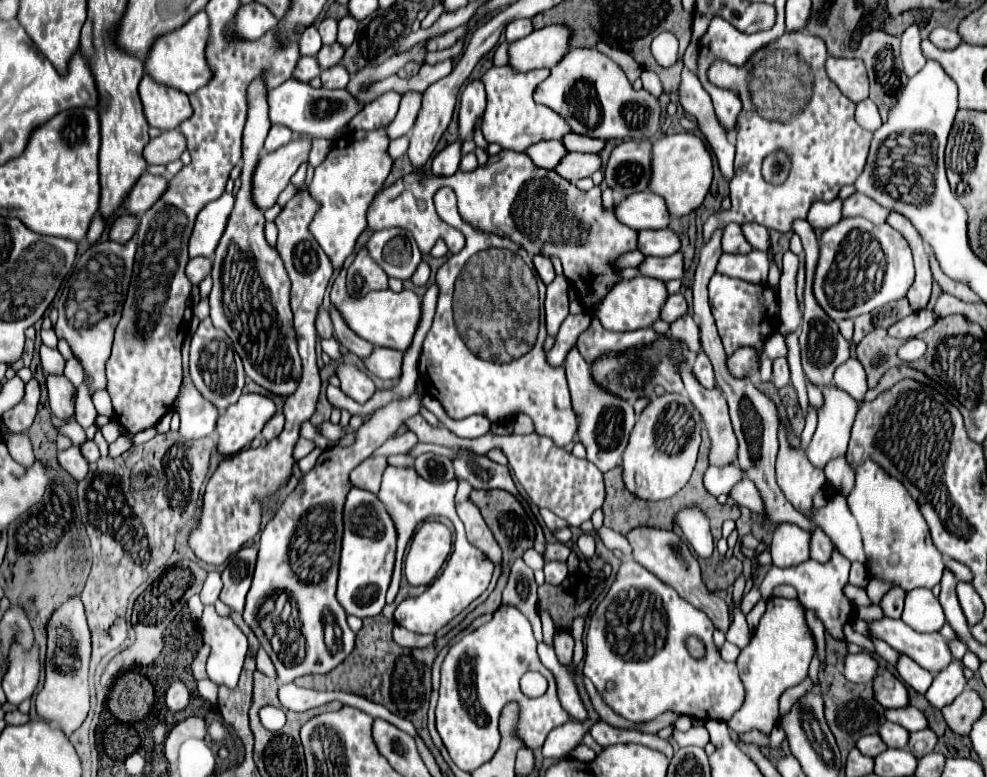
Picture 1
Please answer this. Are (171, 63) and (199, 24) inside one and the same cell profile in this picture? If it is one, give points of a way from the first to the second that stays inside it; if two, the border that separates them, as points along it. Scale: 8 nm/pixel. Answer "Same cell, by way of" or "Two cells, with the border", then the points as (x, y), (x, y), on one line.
Same cell, by way of (192, 27)

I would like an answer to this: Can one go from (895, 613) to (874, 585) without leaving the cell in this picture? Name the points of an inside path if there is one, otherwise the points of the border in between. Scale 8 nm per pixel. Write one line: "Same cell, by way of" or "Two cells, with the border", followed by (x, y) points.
Two cells, with the border (879, 604), (879, 601), (882, 601), (882, 598), (885, 596), (885, 593), (888, 593), (889, 589), (892, 589), (894, 586)

